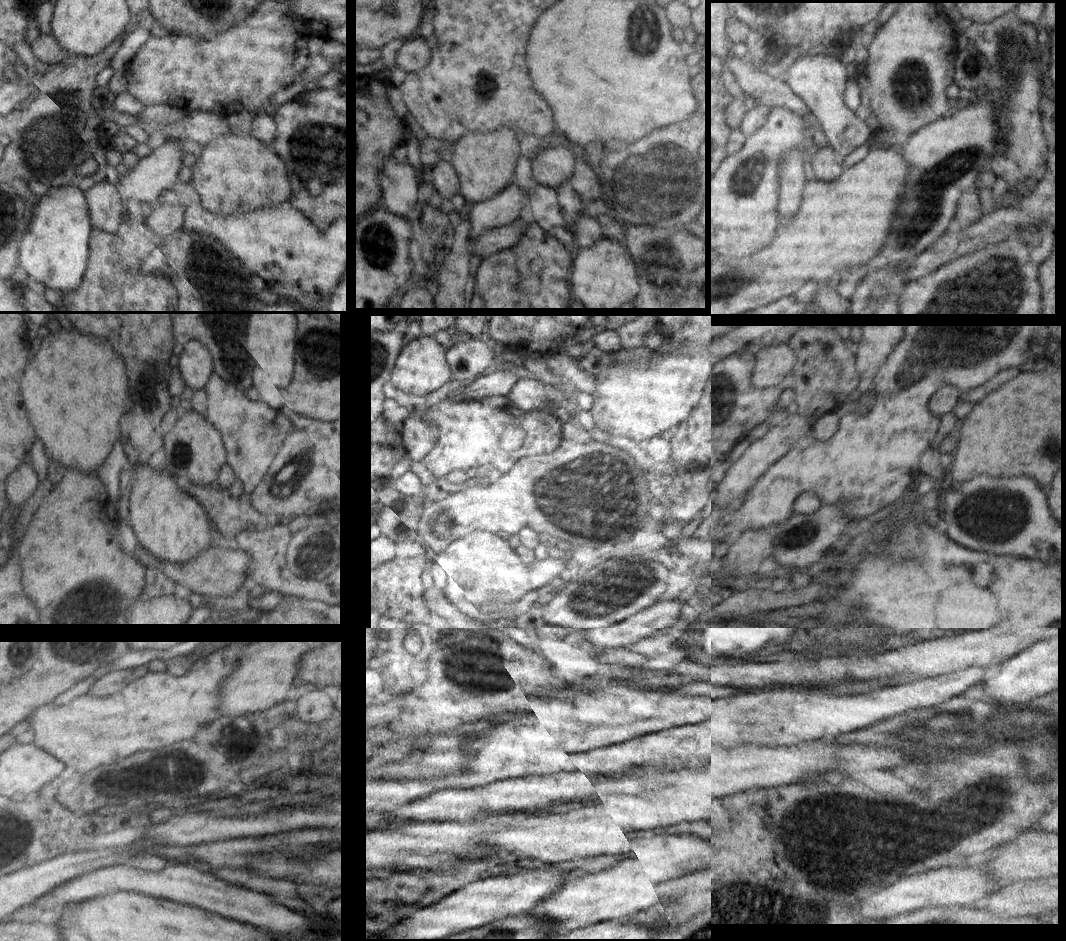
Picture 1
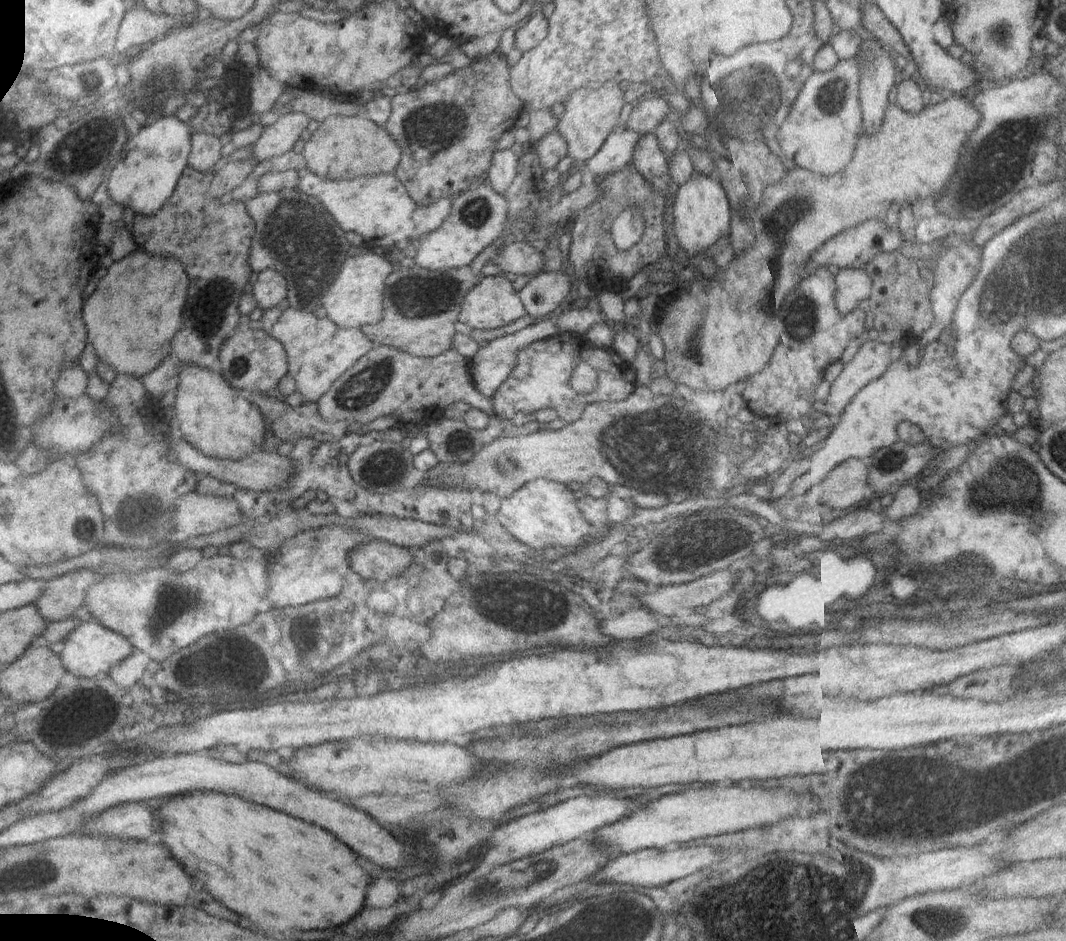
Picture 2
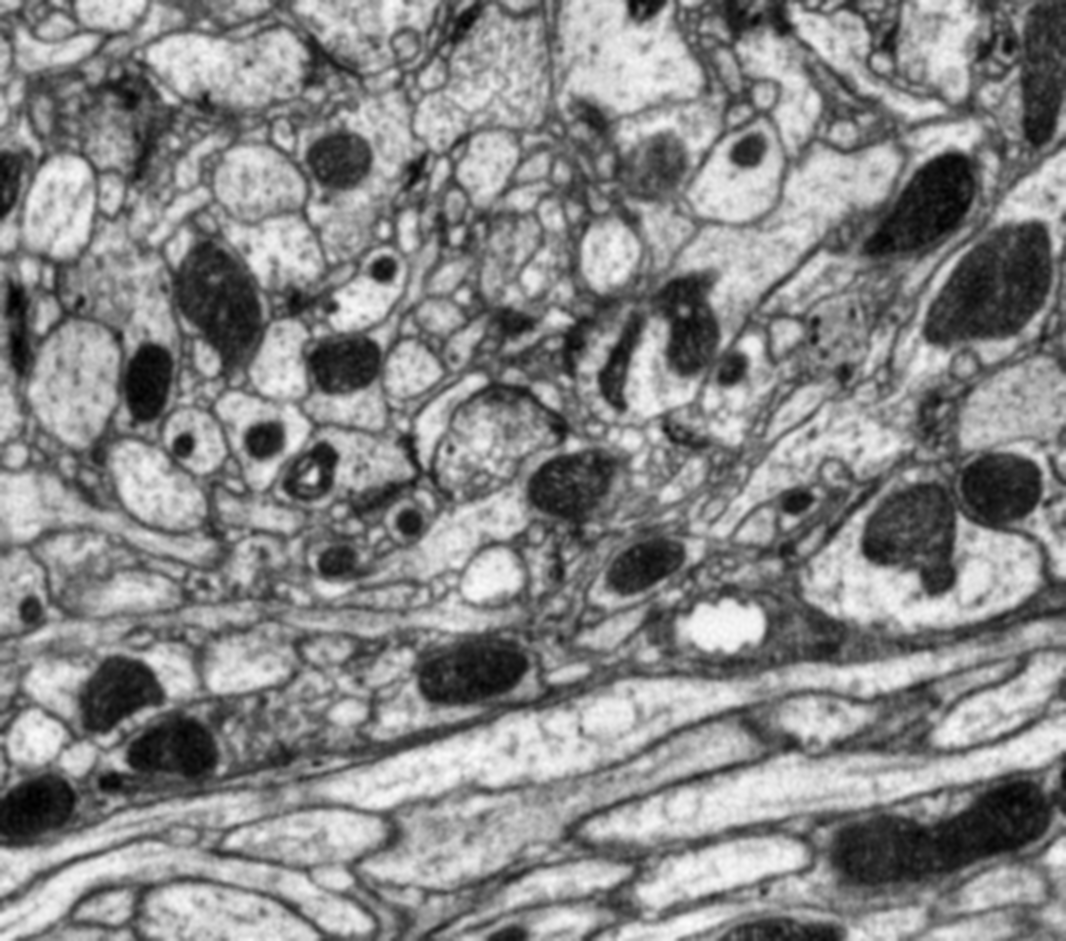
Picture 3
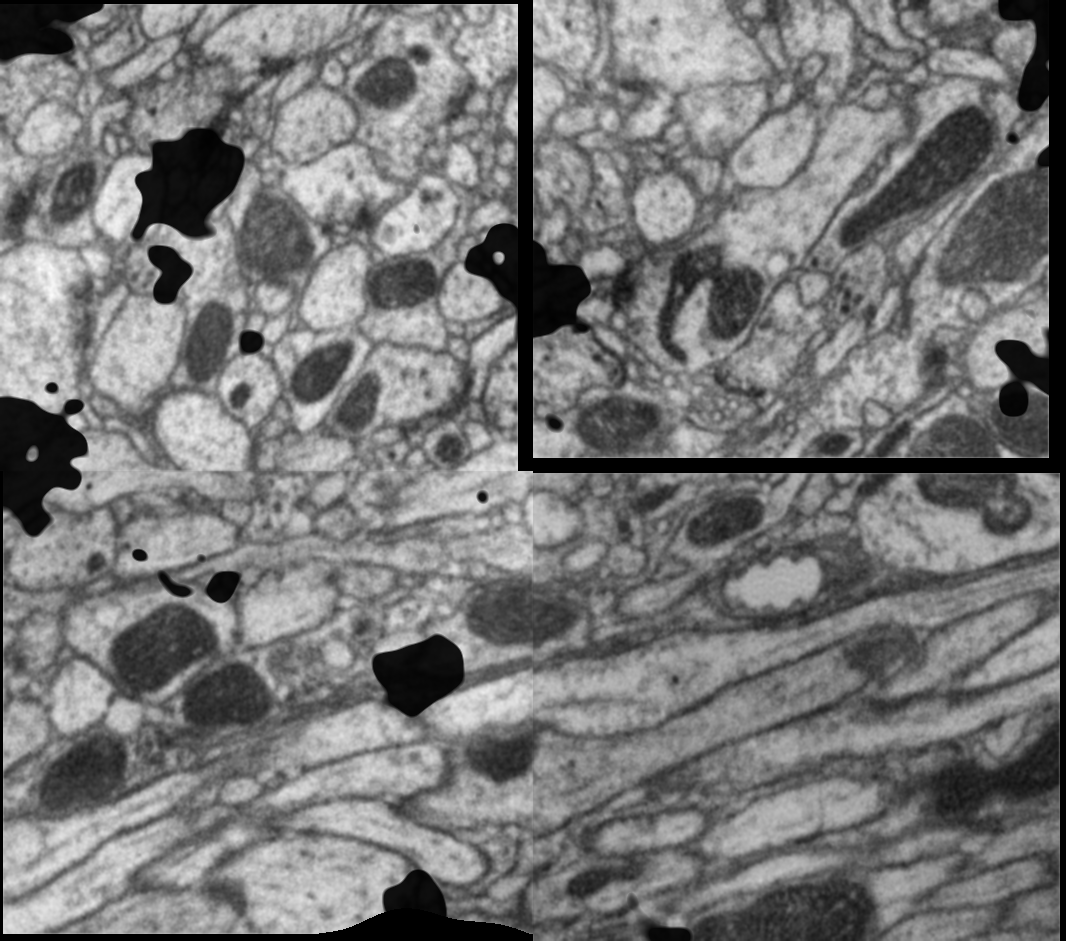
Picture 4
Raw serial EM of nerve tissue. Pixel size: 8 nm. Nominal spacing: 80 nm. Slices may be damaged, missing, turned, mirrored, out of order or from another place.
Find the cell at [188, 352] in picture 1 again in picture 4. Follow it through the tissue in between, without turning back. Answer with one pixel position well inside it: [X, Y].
[272, 300]

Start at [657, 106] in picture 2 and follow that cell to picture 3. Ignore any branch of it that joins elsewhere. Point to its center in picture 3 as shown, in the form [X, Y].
[538, 167]

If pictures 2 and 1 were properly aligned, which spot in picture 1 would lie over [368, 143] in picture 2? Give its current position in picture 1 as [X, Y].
[255, 163]

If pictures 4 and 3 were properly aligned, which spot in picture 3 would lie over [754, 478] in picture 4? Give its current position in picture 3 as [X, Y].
[681, 518]

